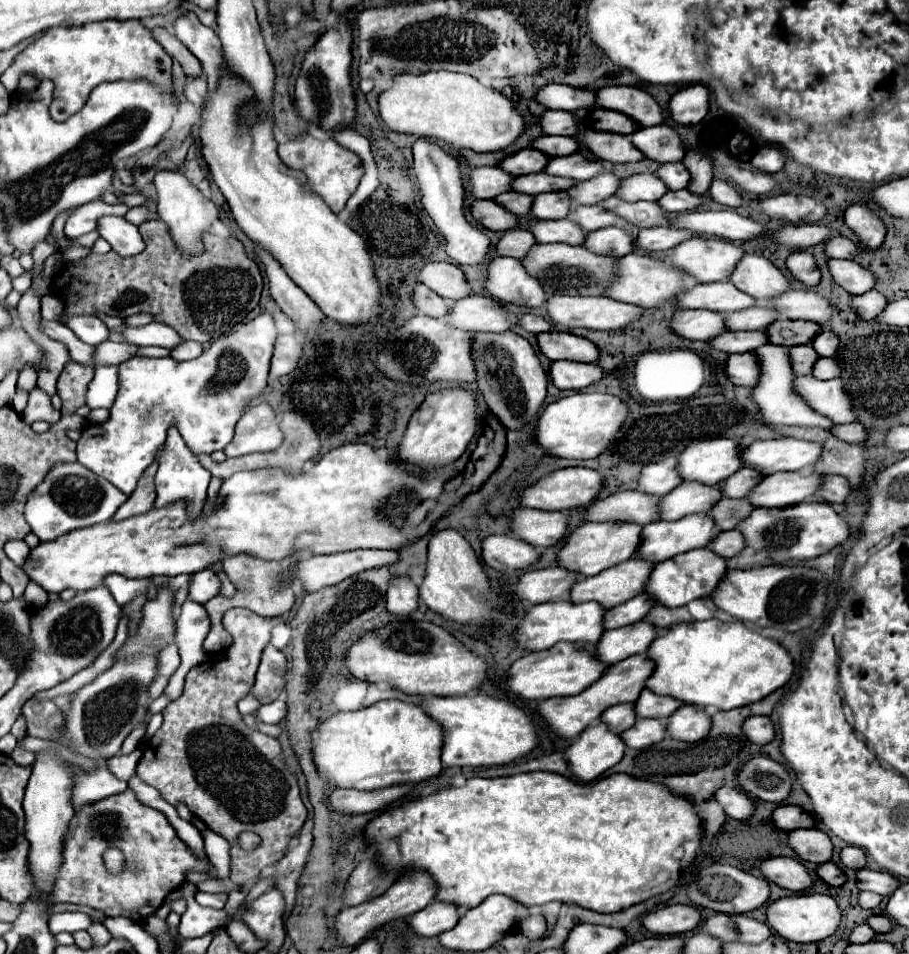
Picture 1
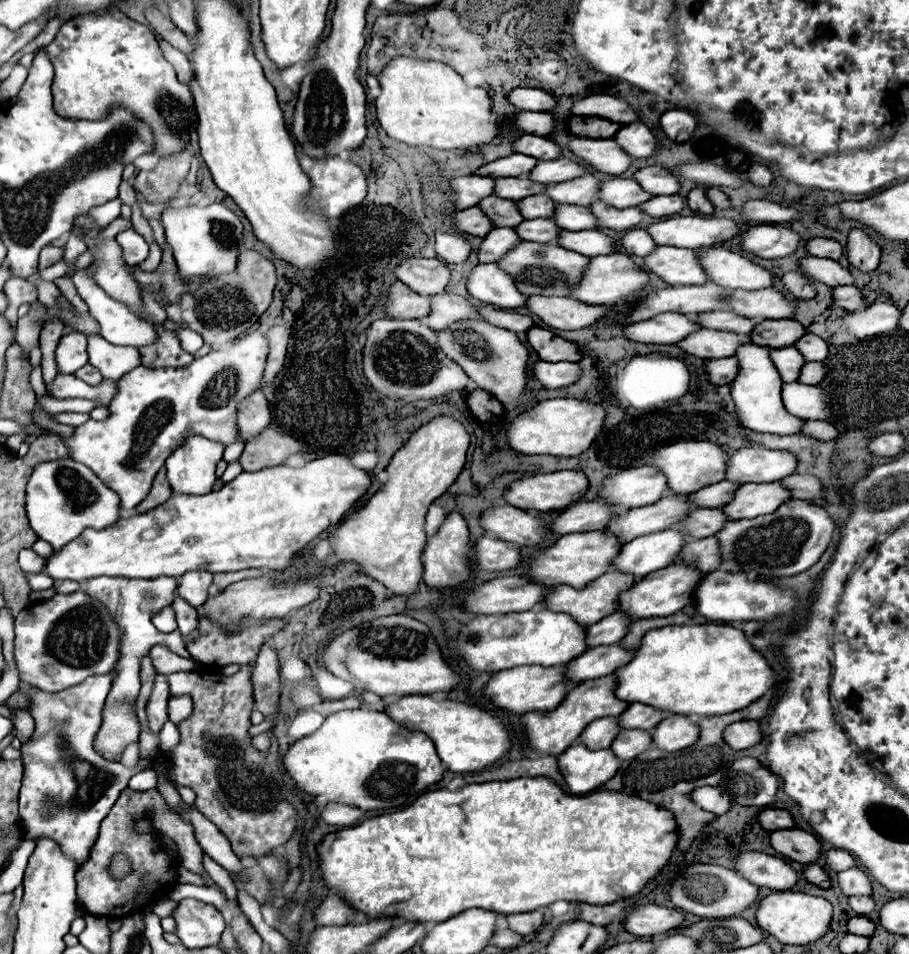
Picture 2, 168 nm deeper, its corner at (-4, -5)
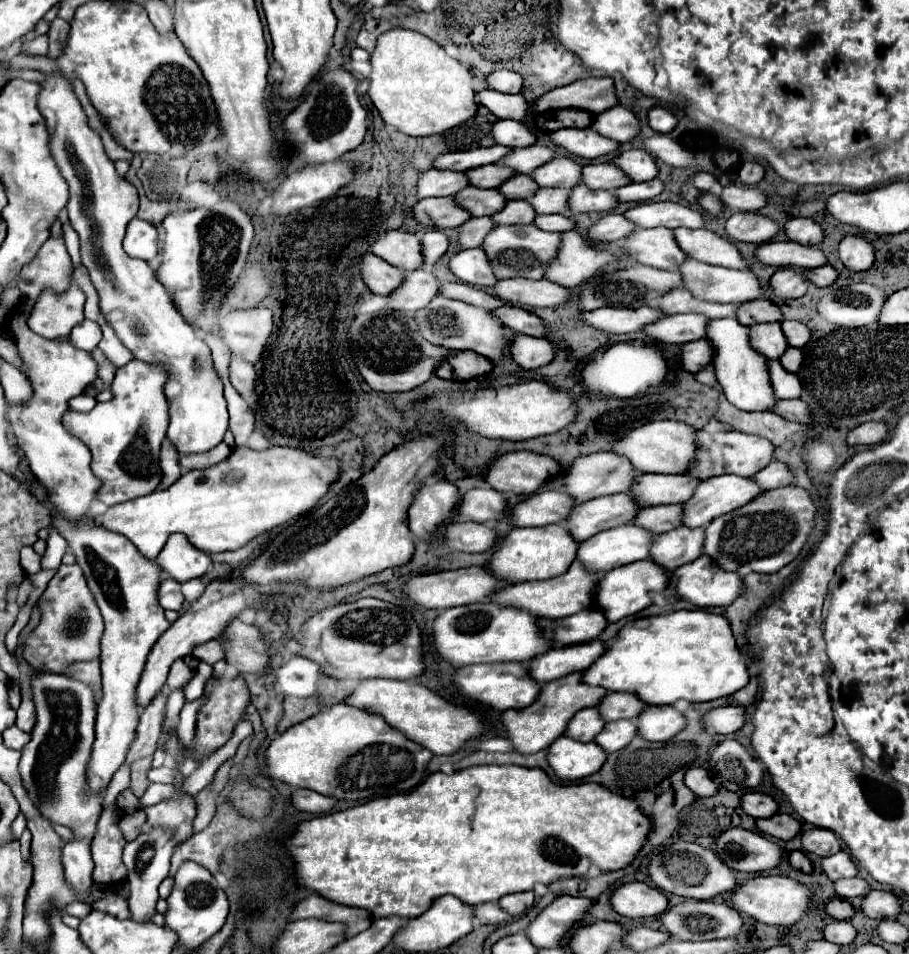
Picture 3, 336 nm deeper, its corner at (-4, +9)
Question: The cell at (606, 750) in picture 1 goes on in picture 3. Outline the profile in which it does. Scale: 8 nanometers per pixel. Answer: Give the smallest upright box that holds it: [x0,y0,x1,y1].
[547,736,607,780]

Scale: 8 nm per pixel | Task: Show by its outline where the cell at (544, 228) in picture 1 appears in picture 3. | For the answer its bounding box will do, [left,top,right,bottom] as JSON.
[495,200,535,224]

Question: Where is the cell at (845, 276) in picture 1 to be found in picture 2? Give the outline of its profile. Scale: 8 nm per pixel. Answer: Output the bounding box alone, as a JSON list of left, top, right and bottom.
[799,256,853,288]

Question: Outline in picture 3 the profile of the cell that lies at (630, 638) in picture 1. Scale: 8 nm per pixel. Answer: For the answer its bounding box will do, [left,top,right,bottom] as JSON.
[529,640,607,684]

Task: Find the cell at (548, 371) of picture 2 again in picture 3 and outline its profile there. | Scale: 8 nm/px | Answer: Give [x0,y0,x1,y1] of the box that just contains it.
[511,334,555,370]

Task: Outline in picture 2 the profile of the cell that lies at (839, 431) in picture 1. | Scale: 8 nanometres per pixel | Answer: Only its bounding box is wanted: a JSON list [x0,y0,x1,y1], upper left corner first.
[801,420,839,440]

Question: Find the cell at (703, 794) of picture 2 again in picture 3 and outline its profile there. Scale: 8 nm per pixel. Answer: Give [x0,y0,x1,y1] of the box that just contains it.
[685,768,719,796]

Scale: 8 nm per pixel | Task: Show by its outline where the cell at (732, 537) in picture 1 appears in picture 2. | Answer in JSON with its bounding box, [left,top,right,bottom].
[677,536,721,574]

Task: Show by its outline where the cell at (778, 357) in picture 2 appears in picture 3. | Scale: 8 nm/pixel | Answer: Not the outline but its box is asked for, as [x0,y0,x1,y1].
[749,322,789,360]

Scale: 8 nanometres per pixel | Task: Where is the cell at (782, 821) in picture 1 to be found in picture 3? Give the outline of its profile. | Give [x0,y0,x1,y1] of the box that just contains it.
[741,792,779,818]

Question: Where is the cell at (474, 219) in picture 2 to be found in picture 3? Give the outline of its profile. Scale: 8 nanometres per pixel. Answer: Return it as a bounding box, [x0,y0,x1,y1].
[413,198,473,228]

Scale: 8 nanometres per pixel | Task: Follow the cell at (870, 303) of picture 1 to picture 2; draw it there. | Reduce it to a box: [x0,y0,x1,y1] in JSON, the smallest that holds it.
[831,284,869,310]

